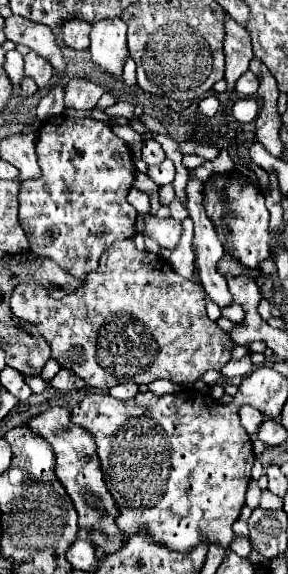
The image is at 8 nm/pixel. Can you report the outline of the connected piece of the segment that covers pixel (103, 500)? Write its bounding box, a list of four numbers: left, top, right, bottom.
[26,407,126,541]

